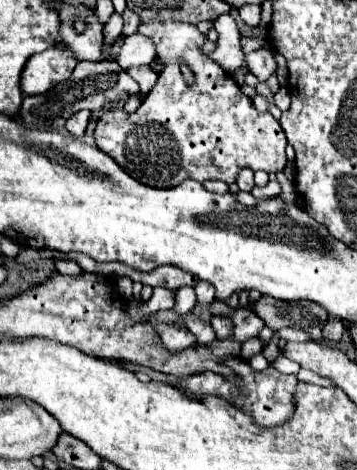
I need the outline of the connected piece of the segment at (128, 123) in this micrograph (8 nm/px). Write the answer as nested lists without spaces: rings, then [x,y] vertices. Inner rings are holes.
[[[148,21],[138,25],[138,33],[152,39],[164,69],[136,113],[126,115],[124,109],[110,109],[98,119],[94,131],[96,145],[128,175],[148,187],[176,187],[184,179],[198,179],[200,183],[220,179],[232,185],[244,167],[268,173],[286,167],[286,135],[280,123],[270,113],[258,115],[234,79],[202,53],[208,37],[196,25]],[[180,61],[186,61],[196,75],[190,87],[182,79]]]

